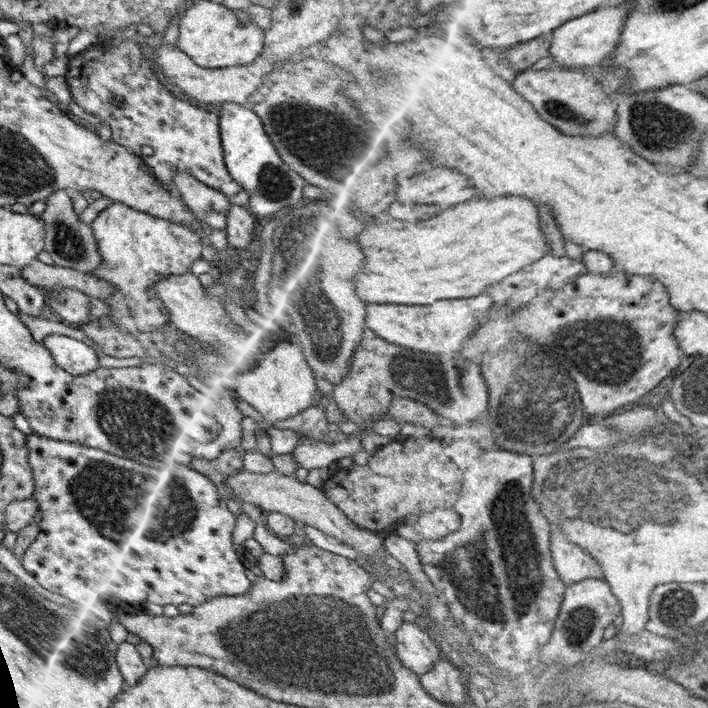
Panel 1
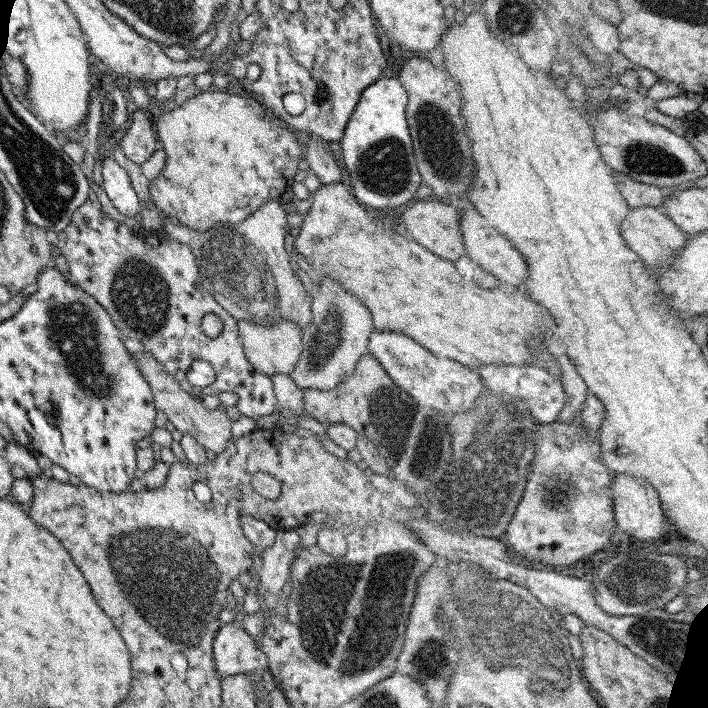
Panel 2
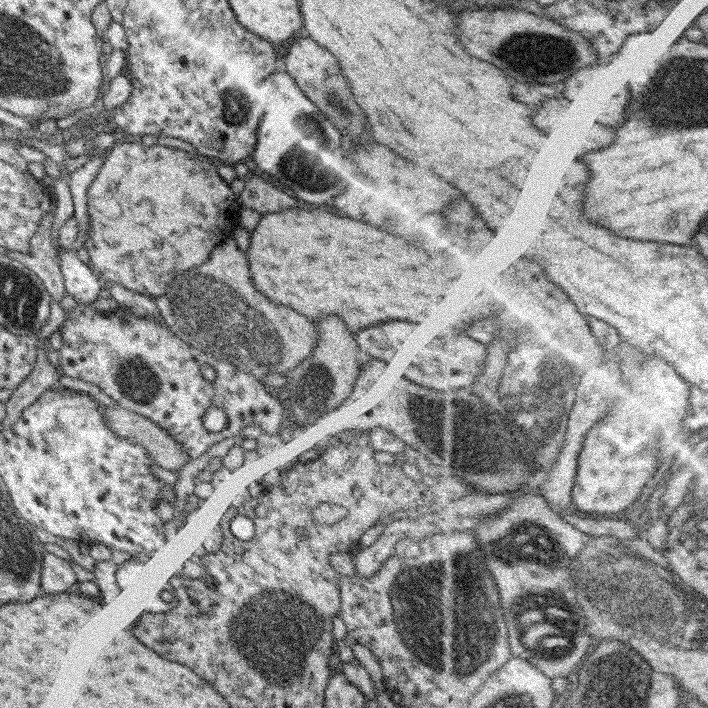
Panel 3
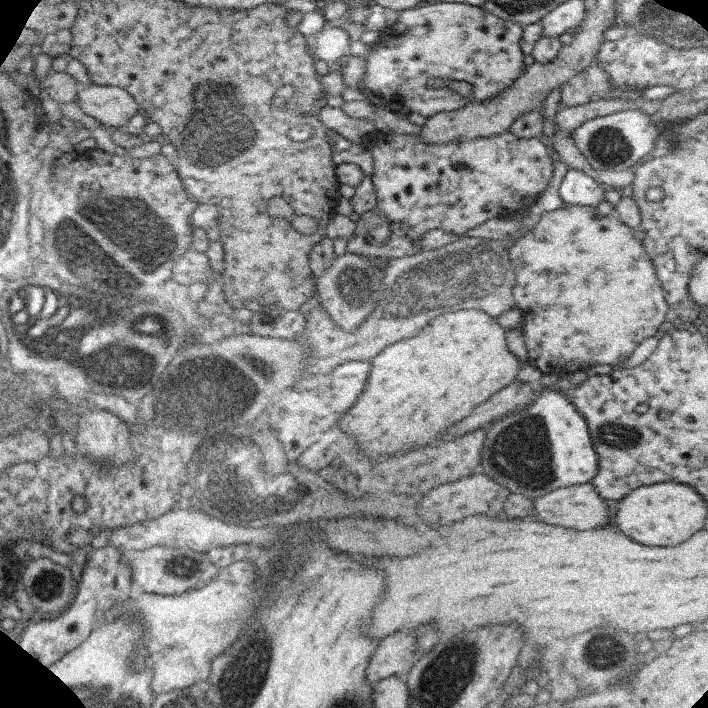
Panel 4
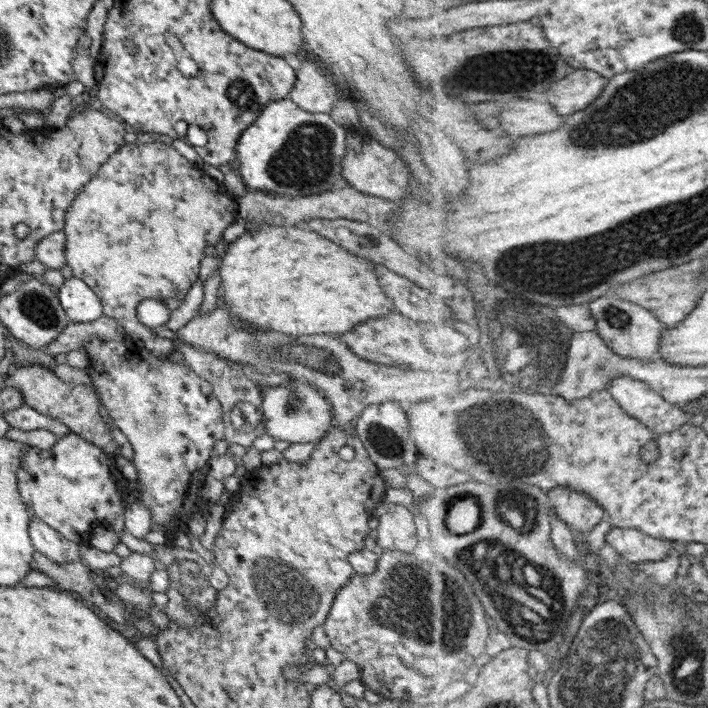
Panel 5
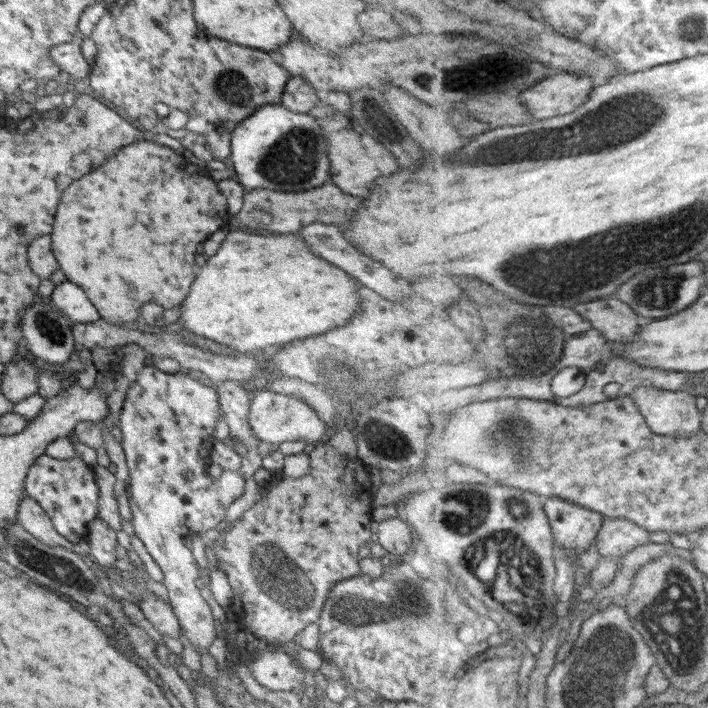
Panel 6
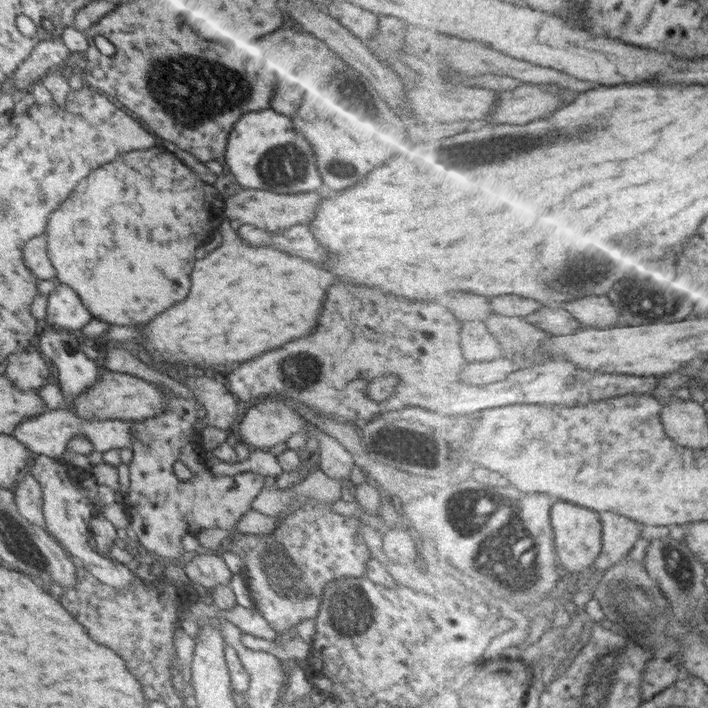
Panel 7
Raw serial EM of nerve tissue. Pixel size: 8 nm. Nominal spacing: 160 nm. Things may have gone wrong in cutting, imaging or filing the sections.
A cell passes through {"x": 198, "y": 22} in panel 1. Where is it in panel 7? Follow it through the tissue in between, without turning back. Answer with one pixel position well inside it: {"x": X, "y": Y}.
{"x": 225, "y": 4}

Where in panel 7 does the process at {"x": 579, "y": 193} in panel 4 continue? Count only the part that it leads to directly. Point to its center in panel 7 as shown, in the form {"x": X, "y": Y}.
{"x": 64, "y": 311}

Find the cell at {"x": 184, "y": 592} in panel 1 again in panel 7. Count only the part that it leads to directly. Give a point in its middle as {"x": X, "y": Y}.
{"x": 68, "y": 504}

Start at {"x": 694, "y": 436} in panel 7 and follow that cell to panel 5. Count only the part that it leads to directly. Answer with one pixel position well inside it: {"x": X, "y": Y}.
{"x": 637, "y": 397}

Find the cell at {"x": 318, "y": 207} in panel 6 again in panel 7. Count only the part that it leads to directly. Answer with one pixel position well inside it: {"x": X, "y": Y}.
{"x": 270, "y": 212}

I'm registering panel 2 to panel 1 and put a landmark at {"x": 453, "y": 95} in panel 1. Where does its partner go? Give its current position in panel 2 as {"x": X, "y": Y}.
{"x": 572, "y": 195}

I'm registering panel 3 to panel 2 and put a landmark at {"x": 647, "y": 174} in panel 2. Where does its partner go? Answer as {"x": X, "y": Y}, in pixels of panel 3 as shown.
{"x": 556, "y": 73}

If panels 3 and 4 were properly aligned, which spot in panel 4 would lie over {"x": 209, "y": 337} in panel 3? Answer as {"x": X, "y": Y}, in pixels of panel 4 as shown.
{"x": 460, "y": 258}

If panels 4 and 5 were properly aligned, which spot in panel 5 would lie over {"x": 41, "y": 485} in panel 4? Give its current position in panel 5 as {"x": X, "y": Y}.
{"x": 660, "y": 500}

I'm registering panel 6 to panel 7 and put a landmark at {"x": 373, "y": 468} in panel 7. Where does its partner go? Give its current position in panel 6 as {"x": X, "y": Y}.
{"x": 369, "y": 466}

